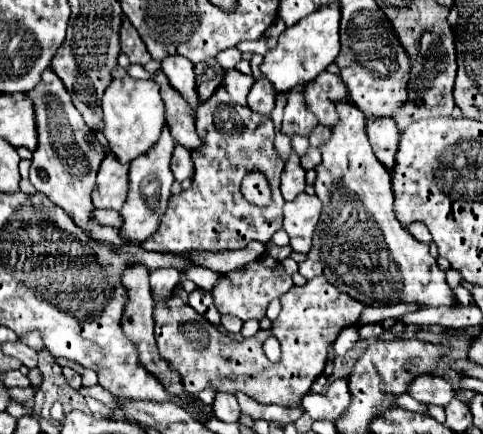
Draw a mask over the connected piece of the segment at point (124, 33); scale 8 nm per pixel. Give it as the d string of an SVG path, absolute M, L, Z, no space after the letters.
M126 19L120 29L120 43L122 43L122 53L126 53L130 57L130 63L146 65L150 61L150 53L146 51L146 45L142 43L138 31L134 31L134 27L130 27L130 23L126 23Z

